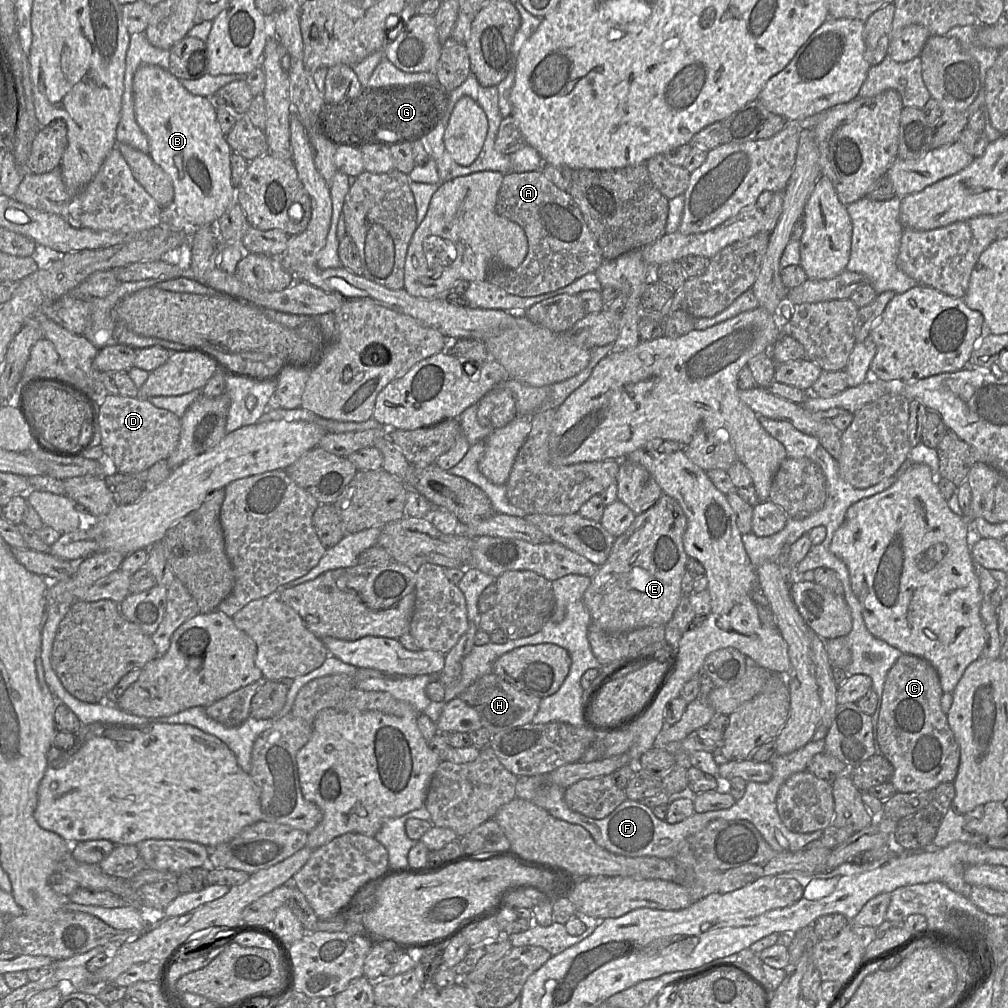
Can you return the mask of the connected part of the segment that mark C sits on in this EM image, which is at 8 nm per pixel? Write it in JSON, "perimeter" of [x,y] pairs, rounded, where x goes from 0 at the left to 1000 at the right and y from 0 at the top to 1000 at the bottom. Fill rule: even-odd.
{"perimeter":[[[896,648],[880,668],[870,717],[870,735],[874,744],[874,749],[877,750],[886,761],[886,769],[883,773],[883,777],[887,780],[889,786],[904,787],[922,785],[928,783],[935,777],[946,776],[948,772],[952,755],[952,743],[946,731],[946,728],[942,723],[940,712],[934,702],[934,691],[936,688],[937,687],[933,679],[933,674],[930,665],[927,663],[925,659],[923,659],[922,656],[912,651]]]}

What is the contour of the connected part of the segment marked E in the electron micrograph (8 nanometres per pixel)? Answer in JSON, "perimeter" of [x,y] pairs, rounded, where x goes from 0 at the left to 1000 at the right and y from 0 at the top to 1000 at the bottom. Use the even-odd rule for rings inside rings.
{"perimeter":[[[659,489],[648,502],[630,512],[625,523],[611,533],[601,558],[585,572],[585,579],[579,588],[579,598],[587,618],[604,629],[620,628],[642,621],[661,621],[677,592],[676,577],[683,555],[678,541],[681,524],[682,514],[676,502]]]}

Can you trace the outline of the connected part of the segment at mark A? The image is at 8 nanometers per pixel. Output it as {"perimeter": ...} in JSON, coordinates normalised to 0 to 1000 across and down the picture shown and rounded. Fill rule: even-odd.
{"perimeter":[[[537,169],[501,173],[491,205],[495,213],[520,228],[524,239],[523,253],[512,267],[492,267],[485,271],[484,279],[501,290],[516,295],[535,294],[560,286],[583,271],[589,271],[599,260],[596,247],[566,193],[552,186]]]}

